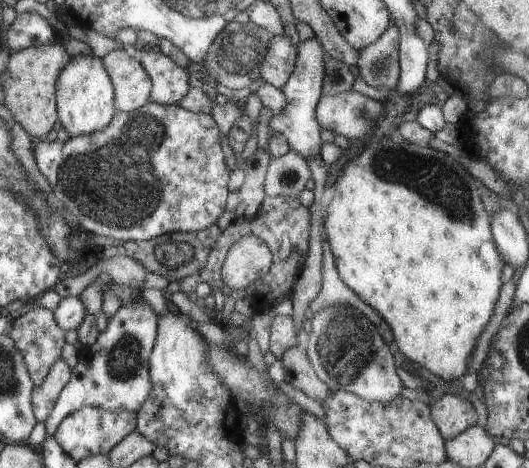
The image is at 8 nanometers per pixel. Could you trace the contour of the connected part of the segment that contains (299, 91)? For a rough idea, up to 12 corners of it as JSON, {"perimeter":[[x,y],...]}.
{"perimeter":[[300,42],[283,91],[289,105],[269,126],[291,150],[320,155],[326,50]]}

